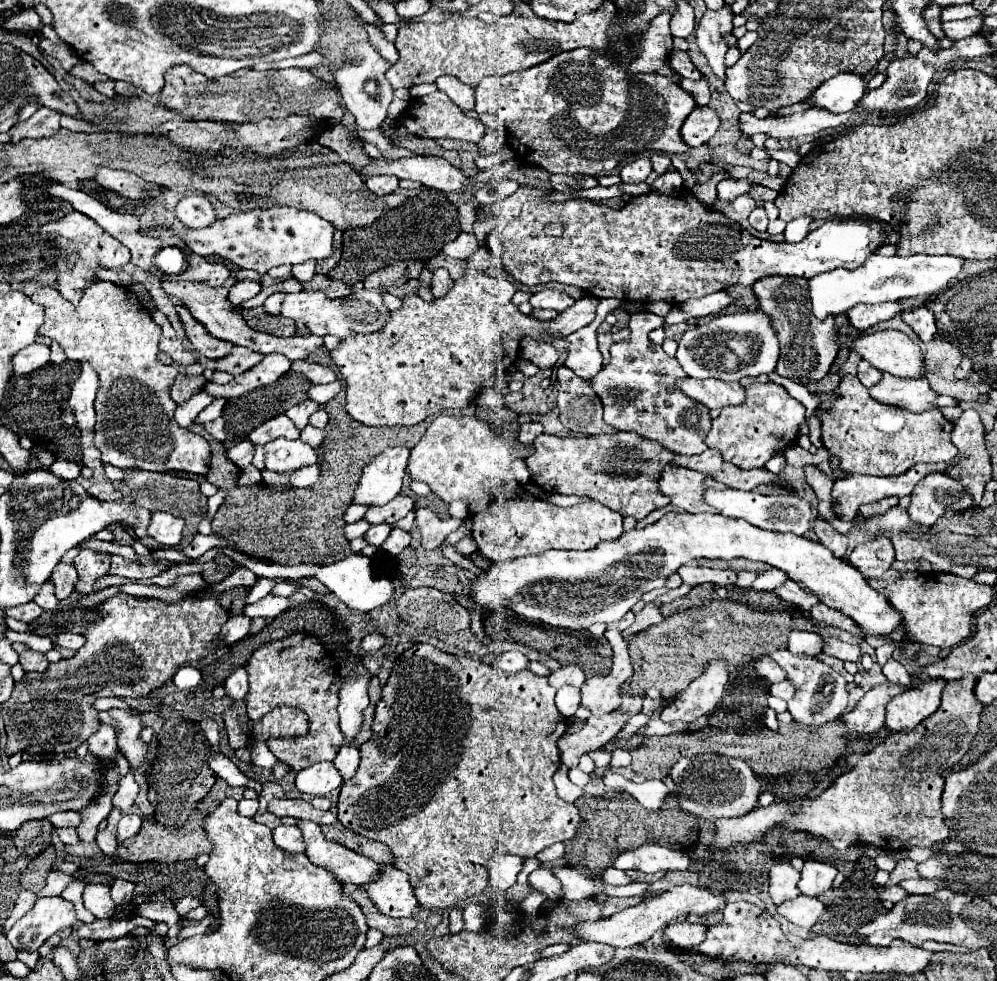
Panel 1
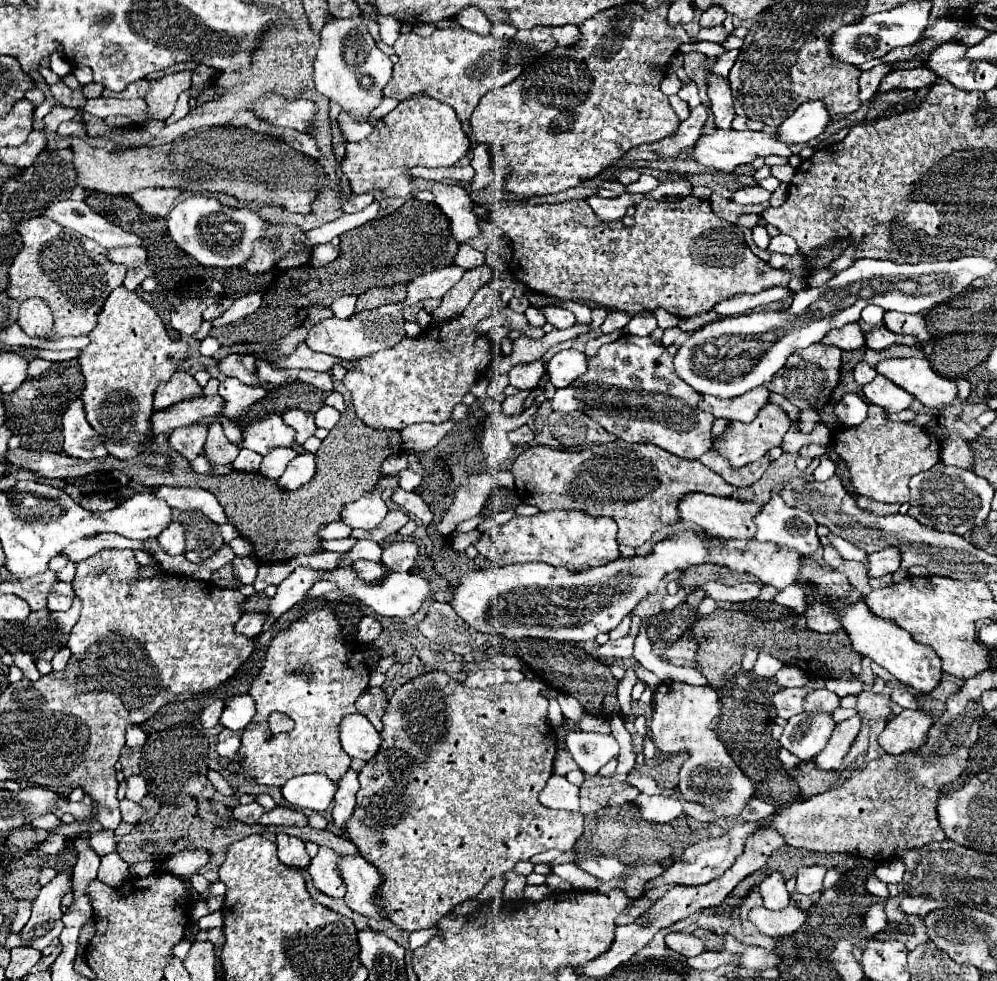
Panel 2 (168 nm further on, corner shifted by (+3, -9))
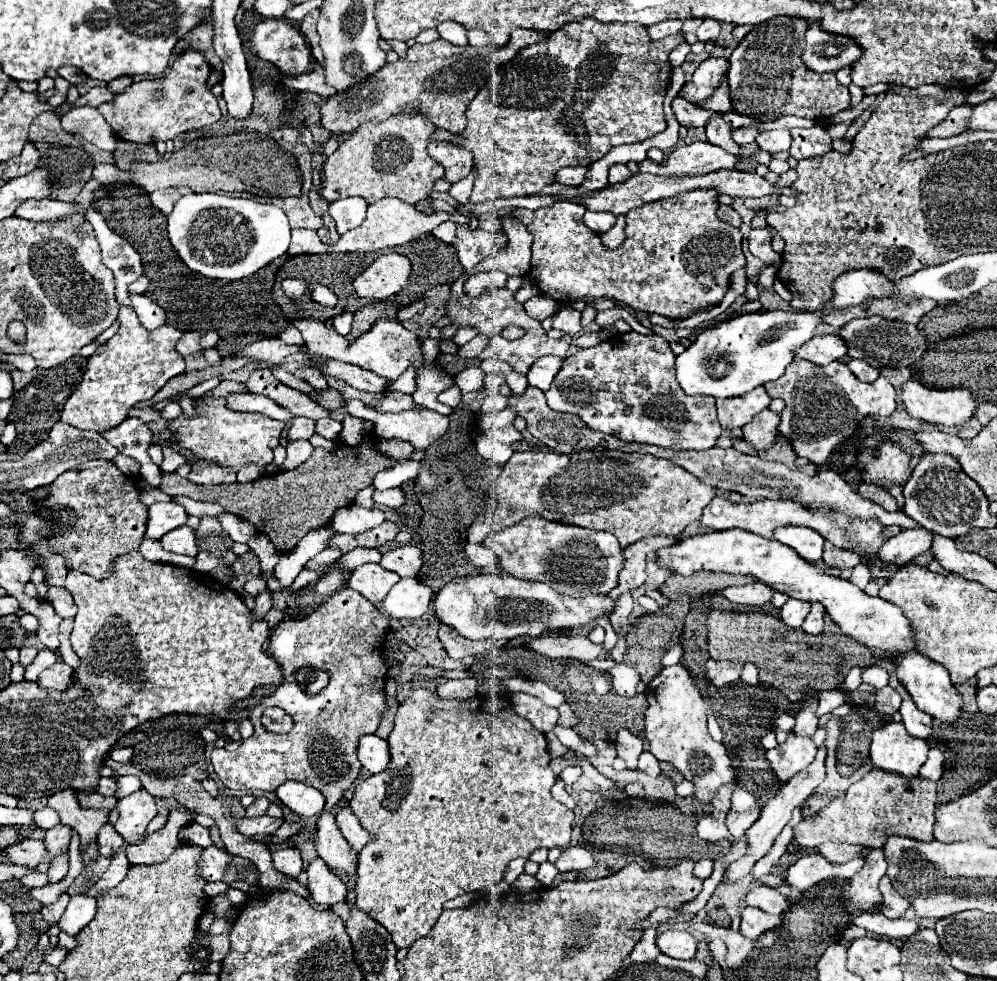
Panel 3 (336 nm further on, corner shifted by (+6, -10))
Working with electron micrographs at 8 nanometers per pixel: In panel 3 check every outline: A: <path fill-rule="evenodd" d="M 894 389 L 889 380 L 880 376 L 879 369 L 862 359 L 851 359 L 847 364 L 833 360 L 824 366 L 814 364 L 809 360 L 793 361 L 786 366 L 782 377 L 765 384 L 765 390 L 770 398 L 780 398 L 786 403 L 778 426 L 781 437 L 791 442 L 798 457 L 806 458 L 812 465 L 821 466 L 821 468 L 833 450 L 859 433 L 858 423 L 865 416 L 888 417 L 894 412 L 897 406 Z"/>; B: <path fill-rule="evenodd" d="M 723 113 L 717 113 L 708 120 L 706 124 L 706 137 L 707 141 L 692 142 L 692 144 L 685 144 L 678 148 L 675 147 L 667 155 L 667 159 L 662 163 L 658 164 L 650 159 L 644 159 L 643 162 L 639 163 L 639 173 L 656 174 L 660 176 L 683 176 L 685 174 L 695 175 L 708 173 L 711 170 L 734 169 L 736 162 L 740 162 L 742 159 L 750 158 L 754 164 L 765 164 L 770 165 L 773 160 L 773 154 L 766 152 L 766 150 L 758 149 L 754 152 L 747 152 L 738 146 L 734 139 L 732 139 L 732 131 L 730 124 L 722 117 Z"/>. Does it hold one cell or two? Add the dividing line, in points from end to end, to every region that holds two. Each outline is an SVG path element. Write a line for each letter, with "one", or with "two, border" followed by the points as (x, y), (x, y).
A: two, border (847, 364), (847, 367), (862, 381), (870, 382), (880, 376)
B: two, border (707, 141), (715, 143), (730, 152), (737, 152), (741, 147)

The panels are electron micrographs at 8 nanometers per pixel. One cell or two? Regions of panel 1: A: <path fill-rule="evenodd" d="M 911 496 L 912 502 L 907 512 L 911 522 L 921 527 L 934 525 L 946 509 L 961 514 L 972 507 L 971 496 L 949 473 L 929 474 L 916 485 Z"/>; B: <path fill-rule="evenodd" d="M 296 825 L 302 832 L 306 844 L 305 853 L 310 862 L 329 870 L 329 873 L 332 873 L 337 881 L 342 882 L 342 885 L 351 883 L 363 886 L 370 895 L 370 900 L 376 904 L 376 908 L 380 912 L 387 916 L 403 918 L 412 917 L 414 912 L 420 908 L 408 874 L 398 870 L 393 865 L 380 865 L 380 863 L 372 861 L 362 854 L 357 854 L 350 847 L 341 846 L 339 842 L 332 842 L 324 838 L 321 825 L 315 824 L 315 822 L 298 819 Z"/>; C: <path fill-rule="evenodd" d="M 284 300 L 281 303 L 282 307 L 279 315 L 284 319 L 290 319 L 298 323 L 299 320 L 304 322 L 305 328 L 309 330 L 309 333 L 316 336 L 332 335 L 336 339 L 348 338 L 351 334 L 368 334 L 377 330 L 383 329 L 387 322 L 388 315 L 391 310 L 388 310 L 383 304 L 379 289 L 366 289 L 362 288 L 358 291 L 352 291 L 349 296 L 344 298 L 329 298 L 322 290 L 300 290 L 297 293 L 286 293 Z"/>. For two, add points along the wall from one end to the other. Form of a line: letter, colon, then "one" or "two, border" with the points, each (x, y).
A: one
B: two, border (381, 865), (379, 877), (362, 885)
C: one

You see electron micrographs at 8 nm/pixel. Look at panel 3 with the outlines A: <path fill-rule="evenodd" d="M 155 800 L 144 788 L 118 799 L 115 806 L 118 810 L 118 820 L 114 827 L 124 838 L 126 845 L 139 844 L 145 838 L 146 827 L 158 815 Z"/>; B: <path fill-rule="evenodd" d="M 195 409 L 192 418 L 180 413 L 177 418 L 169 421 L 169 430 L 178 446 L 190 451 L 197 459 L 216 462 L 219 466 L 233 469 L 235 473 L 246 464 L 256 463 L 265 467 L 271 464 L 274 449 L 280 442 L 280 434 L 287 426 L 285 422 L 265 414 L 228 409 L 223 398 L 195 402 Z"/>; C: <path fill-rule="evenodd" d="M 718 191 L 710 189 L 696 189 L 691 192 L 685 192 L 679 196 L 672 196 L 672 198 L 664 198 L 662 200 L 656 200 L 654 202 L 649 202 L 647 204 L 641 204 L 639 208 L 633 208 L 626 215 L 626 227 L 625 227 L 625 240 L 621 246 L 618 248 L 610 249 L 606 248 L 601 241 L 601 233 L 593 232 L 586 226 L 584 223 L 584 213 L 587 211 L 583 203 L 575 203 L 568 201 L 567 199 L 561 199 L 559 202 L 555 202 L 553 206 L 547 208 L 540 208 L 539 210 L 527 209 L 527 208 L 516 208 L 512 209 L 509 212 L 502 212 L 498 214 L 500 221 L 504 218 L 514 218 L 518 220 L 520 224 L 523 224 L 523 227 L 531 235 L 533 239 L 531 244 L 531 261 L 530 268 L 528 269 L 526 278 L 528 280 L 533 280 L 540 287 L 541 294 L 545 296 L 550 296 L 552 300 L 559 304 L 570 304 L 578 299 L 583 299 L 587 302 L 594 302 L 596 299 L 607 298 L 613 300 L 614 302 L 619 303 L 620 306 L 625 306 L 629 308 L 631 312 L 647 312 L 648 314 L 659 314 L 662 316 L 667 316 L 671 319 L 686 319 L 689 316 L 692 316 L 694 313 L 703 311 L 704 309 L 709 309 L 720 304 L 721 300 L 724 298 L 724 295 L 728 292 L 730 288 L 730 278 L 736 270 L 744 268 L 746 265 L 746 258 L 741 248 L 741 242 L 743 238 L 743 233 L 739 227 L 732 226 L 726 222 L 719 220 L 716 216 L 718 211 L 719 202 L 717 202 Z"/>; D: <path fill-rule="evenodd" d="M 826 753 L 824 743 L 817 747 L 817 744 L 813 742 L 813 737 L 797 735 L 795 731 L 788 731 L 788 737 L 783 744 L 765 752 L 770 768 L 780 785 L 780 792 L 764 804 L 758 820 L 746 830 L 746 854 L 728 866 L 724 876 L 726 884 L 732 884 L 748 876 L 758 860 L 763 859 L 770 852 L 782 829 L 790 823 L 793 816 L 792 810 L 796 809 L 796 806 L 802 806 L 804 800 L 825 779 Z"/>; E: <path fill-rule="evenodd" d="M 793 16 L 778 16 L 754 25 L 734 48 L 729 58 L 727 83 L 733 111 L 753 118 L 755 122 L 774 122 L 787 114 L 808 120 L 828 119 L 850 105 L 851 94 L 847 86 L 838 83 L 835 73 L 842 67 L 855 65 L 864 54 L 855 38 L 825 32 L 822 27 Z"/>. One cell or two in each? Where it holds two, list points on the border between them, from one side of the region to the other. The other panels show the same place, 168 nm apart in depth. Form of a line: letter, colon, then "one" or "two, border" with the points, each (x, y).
A: one
B: one
C: one
D: two, border (819, 747), (811, 762), (785, 782), (779, 784)
E: two, border (810, 28), (804, 36), (805, 45), (801, 53), (803, 62), (819, 73), (834, 73)

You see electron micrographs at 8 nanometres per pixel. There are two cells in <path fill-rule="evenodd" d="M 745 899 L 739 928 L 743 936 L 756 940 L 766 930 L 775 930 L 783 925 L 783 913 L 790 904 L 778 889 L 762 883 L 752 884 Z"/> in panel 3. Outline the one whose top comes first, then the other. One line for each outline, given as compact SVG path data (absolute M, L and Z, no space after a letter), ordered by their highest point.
M762 883L752 884L745 899L747 907L760 908L761 911L771 915L783 915L790 905L786 896L778 889Z
M745 906L741 917L739 931L748 939L756 940L766 930L775 930L783 925L783 915L771 915L756 907Z

